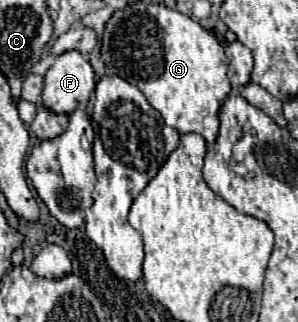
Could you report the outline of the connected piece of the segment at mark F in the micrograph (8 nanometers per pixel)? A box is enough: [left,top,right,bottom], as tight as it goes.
[42,51,96,113]

